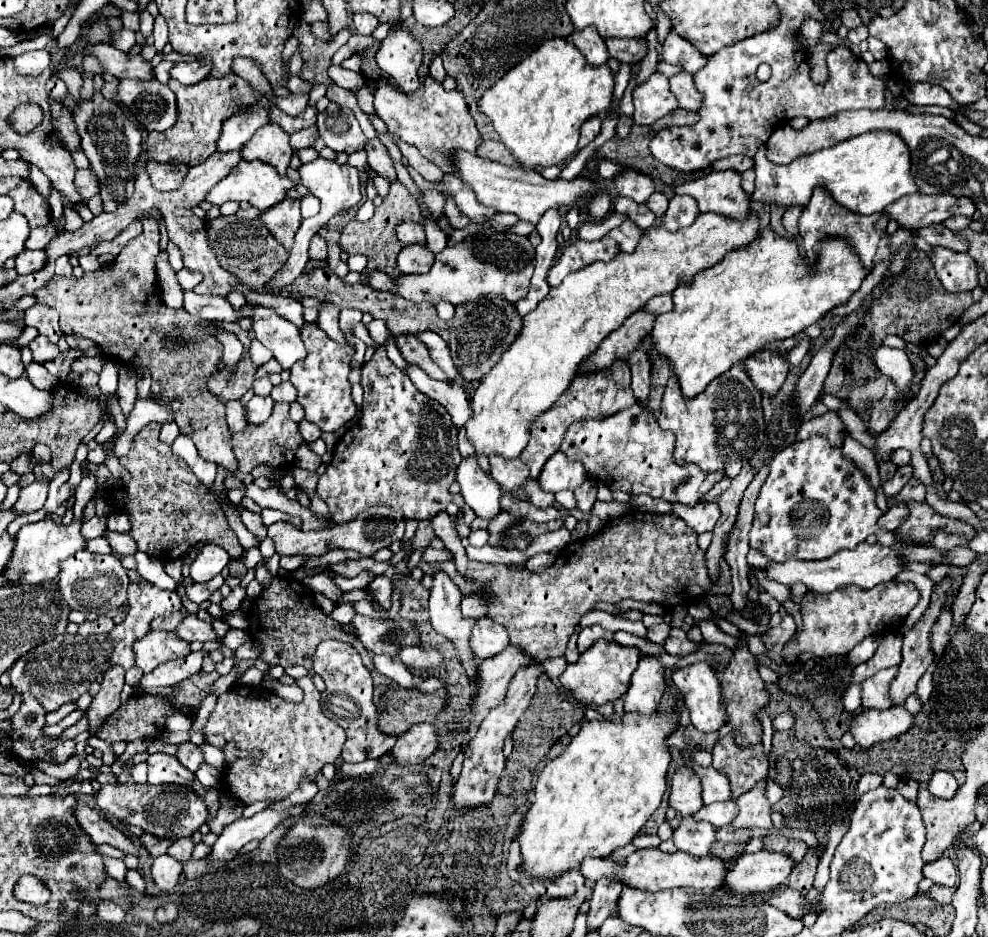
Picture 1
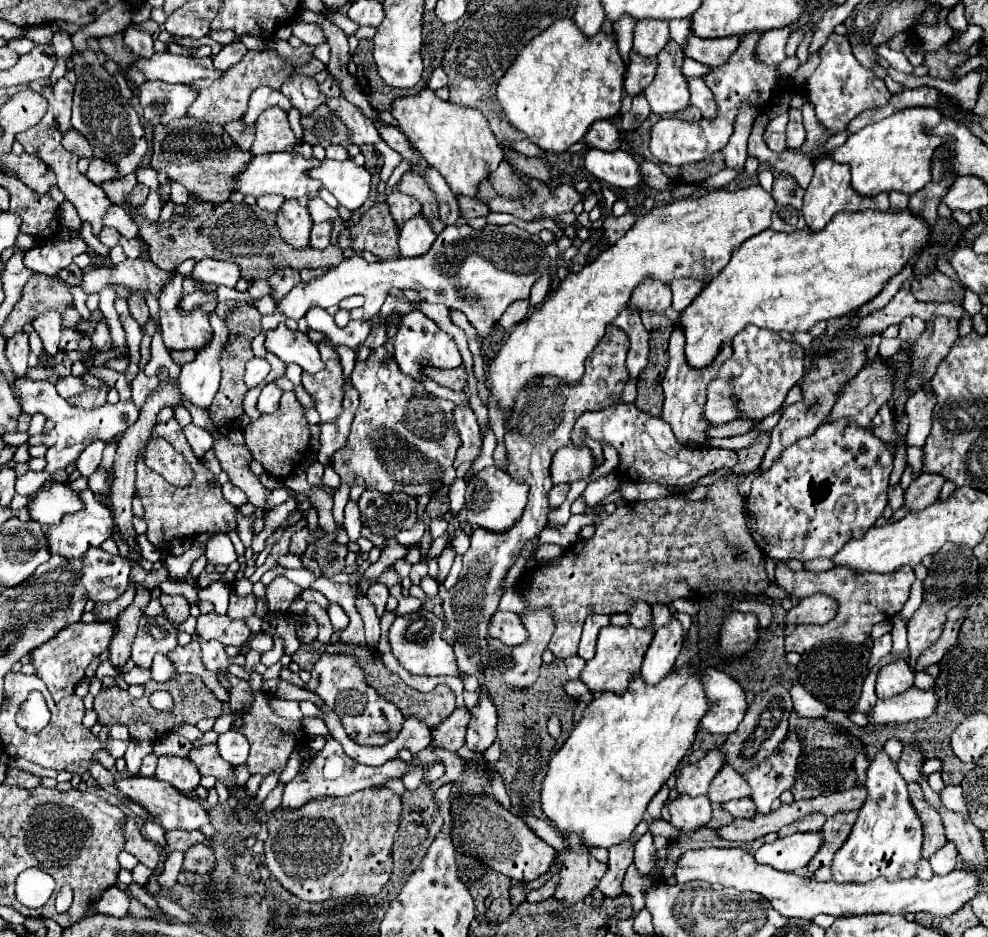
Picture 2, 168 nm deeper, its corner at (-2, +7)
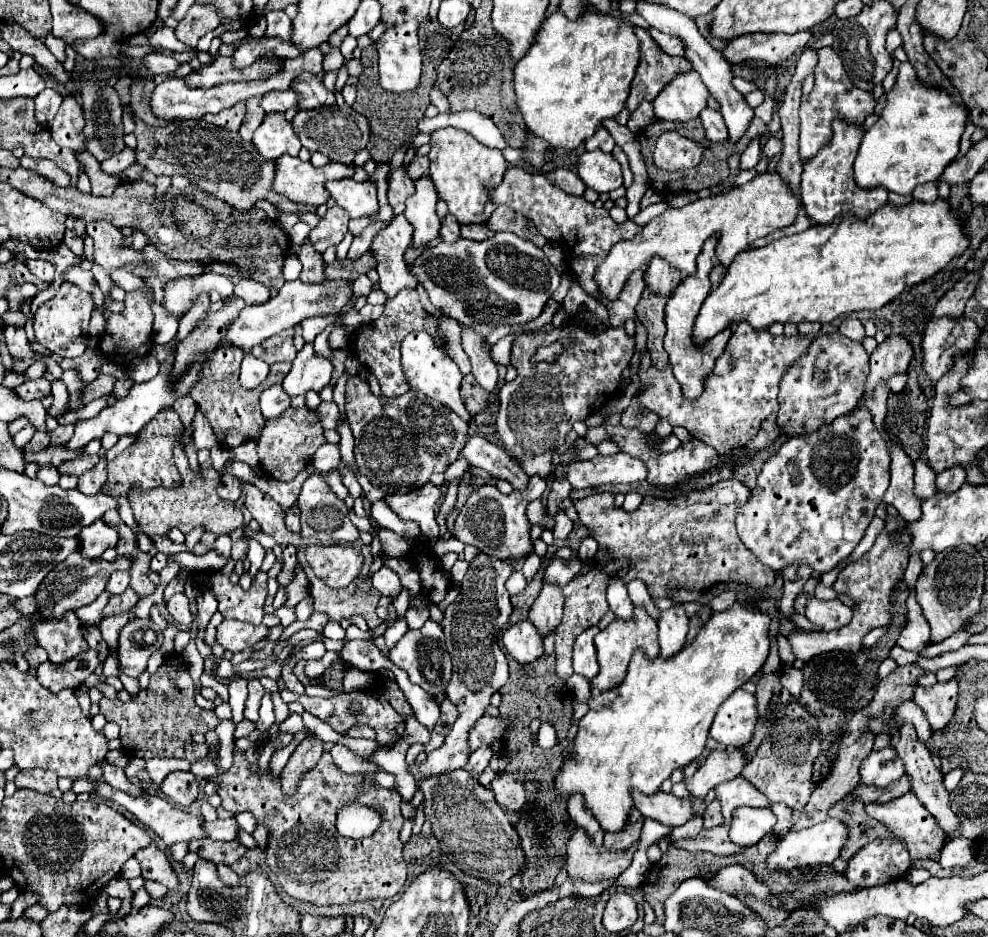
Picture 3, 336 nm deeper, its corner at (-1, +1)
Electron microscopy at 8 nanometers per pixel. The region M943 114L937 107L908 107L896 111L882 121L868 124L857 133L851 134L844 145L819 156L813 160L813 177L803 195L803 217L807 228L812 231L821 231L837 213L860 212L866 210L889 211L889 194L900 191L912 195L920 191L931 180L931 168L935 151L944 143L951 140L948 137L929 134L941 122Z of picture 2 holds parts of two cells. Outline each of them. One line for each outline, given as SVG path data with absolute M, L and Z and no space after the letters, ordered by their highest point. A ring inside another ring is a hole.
M908 107L896 111L882 121L868 124L851 134L844 145L827 155L850 165L851 185L859 195L872 197L878 193L900 191L912 195L931 180L931 168L935 151L951 140L948 137L929 134L941 122L943 114L937 107Z
M825 154L813 160L813 177L803 195L803 217L807 228L812 231L821 231L837 213L860 212L866 210L889 211L889 193L878 193L872 197L859 195L851 185L851 168L846 163L834 160Z

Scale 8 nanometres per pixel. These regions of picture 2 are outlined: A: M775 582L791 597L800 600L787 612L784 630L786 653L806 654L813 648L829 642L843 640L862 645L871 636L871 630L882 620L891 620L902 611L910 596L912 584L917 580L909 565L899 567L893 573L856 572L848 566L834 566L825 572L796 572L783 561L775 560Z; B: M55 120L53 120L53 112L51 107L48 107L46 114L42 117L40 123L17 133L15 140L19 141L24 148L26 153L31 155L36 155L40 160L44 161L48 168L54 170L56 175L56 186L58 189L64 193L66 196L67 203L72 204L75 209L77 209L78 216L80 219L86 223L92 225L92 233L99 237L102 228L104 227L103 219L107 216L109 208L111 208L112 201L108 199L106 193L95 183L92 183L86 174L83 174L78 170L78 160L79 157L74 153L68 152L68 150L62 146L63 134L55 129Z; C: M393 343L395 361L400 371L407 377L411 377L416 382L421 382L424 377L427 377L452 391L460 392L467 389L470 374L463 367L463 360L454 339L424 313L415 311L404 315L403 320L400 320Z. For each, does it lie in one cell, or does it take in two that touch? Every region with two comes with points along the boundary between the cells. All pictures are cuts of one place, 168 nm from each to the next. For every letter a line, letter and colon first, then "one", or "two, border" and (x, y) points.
A: two, border (800, 600), (813, 592), (826, 592), (835, 599), (837, 611), (824, 624), (787, 624)
B: one
C: two, border (462, 366), (449, 369), (428, 367), (424, 371), (426, 376)

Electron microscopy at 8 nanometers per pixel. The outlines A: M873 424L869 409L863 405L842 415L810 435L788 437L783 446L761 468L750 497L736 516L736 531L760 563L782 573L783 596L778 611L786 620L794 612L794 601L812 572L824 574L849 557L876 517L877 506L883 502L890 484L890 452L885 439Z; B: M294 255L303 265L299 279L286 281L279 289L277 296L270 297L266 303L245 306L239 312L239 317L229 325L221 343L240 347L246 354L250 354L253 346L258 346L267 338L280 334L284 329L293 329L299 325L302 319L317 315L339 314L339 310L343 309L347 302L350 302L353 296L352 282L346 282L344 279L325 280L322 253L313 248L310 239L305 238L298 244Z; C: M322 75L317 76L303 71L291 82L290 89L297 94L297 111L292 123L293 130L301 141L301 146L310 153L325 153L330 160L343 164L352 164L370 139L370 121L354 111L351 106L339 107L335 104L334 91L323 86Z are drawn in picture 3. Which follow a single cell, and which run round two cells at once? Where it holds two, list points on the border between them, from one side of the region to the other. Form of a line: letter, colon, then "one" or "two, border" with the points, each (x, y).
A: two, border (813, 570), (805, 563), (798, 563), (789, 564), (781, 572)
B: two, border (299, 279), (304, 282), (320, 282), (325, 280)
C: two, border (334, 104), (316, 107), (299, 110)

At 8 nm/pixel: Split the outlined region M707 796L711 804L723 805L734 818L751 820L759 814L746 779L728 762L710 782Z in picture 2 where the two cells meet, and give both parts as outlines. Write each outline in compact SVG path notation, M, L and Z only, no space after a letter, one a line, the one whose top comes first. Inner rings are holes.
M726 762L710 782L707 796L711 804L723 805L728 801L751 798L751 790L746 779Z
M751 798L737 799L725 802L724 808L734 816L734 818L742 818L743 820L751 820L759 814L756 804Z

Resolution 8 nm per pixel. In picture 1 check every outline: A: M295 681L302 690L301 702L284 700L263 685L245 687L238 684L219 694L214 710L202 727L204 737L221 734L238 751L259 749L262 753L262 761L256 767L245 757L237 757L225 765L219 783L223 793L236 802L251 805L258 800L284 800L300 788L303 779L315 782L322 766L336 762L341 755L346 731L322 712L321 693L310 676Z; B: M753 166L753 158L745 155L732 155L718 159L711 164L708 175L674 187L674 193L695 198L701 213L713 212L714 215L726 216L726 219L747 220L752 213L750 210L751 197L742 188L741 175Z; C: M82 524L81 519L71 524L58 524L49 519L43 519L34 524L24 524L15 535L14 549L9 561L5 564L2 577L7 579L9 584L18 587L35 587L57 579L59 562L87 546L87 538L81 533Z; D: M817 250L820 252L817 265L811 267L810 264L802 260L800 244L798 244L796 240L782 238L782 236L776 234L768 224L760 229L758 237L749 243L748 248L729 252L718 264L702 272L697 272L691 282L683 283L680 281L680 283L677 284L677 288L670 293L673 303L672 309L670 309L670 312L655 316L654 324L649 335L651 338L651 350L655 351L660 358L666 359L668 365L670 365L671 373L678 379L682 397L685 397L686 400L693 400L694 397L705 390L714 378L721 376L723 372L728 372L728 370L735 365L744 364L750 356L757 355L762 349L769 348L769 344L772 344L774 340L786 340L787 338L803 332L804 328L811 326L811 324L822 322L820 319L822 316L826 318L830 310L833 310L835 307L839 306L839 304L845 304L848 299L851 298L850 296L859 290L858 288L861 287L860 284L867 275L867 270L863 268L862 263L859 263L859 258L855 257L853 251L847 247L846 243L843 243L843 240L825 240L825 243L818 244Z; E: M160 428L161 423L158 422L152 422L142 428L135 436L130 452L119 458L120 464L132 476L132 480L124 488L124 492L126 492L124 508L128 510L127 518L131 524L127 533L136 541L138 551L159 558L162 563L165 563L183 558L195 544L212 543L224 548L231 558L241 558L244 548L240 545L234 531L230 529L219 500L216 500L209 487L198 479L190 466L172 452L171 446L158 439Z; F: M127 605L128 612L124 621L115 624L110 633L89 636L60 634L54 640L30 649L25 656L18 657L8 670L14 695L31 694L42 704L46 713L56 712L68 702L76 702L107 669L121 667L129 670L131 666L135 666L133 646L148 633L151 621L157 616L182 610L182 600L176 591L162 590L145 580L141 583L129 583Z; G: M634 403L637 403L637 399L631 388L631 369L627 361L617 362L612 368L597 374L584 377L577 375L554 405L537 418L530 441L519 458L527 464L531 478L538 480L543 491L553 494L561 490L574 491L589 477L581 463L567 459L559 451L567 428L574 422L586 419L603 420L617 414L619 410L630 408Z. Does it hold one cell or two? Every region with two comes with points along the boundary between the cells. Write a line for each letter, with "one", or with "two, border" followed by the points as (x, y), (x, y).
A: one
B: two, border (710, 173), (729, 168), (734, 169), (740, 175)
C: one
D: one
E: one
F: one
G: two, border (558, 451), (555, 451), (545, 461), (537, 479)

